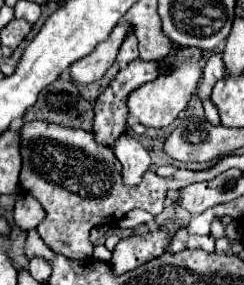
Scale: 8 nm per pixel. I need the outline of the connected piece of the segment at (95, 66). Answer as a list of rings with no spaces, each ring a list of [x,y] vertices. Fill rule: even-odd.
[[[120,21],[120,25],[116,25],[116,29],[112,29],[108,41],[102,41],[88,57],[82,57],[80,61],[76,61],[70,67],[72,81],[84,83],[84,85],[98,81],[106,73],[106,69],[114,63],[122,41],[126,39],[126,35],[132,29],[134,29],[134,25],[130,21]]]

